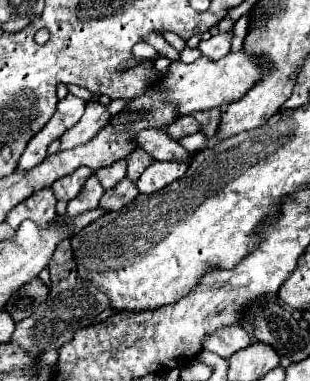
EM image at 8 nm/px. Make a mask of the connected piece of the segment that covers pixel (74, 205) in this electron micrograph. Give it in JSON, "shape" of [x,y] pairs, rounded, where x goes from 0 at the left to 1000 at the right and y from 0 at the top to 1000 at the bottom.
{"shape":[[[294,457],[294,467],[268,483],[255,514],[242,514],[235,525],[223,525],[223,541],[216,541],[216,567],[255,567],[261,556],[281,556],[281,551],[300,551],[319,541],[319,525],[326,514],[339,509],[339,493],[326,488],[313,457]]]}

